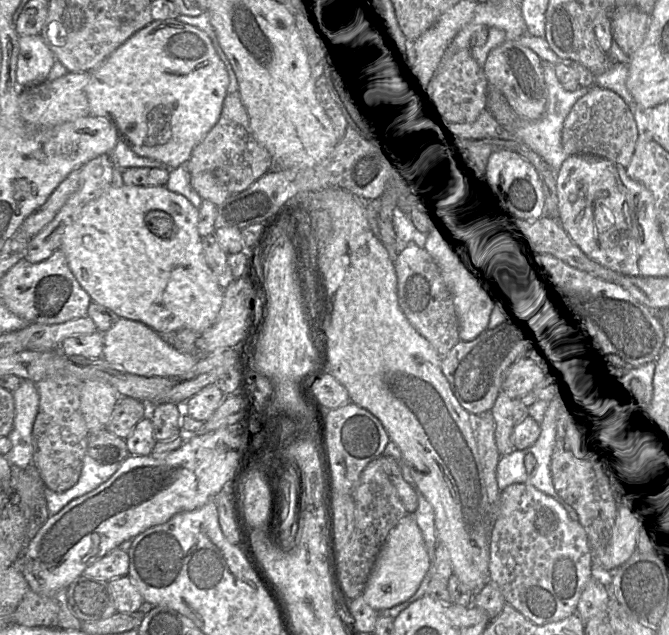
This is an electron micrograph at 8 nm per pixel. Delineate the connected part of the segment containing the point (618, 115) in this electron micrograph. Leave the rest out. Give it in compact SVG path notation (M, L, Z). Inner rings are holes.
M592 85L571 108L564 120L561 143L568 155L591 154L626 166L639 136L634 115L624 99L612 90Z

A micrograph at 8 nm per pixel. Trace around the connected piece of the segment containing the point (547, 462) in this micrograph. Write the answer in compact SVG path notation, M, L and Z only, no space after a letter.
M555 400L547 404L543 421L540 423L541 432L536 443L525 450L514 450L506 456L500 457L496 480L499 490L502 492L512 484L532 485L544 494L556 499L560 503L560 496L557 494L551 476L551 458L556 441L556 417Z

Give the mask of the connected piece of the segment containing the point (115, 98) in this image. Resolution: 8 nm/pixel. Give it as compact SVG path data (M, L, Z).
M178 19L153 20L149 25L137 31L125 43L117 48L102 64L94 68L85 87L90 114L107 119L116 129L120 140L137 155L160 161L165 168L177 168L186 164L194 148L217 124L229 87L229 75L224 62L217 54L209 36L194 26L180 22Z

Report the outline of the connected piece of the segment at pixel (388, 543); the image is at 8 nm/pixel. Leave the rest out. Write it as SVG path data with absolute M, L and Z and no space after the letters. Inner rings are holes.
M406 514L381 546L361 596L375 611L392 608L417 591L429 568L430 558L414 514Z

